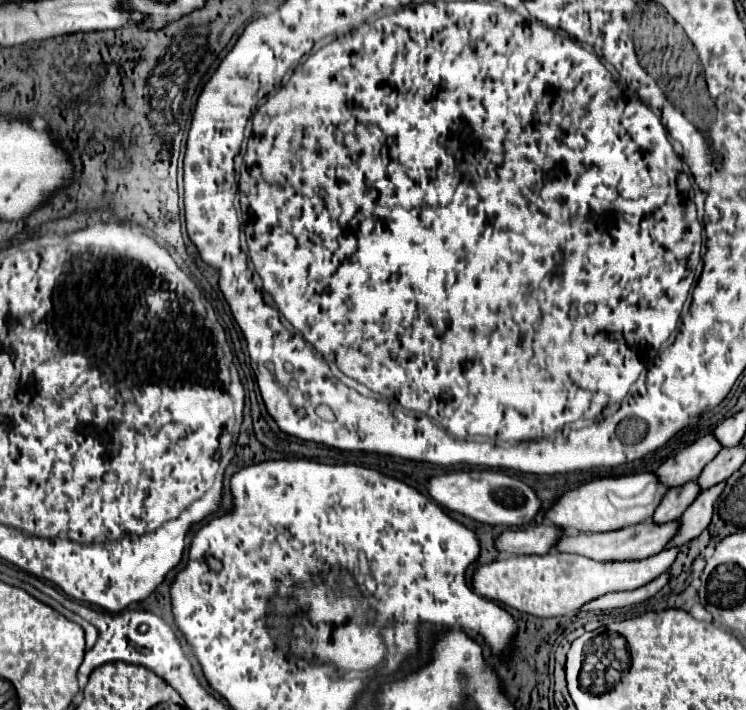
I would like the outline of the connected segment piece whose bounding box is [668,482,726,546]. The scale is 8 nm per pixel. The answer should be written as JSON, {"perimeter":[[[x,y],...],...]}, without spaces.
{"perimeter":[[[720,482],[712,488],[706,488],[700,492],[700,496],[694,500],[692,506],[682,514],[680,518],[680,532],[674,536],[674,540],[668,546],[682,546],[684,542],[700,536],[700,532],[710,524],[714,514],[714,504],[720,498],[726,482]]]}

